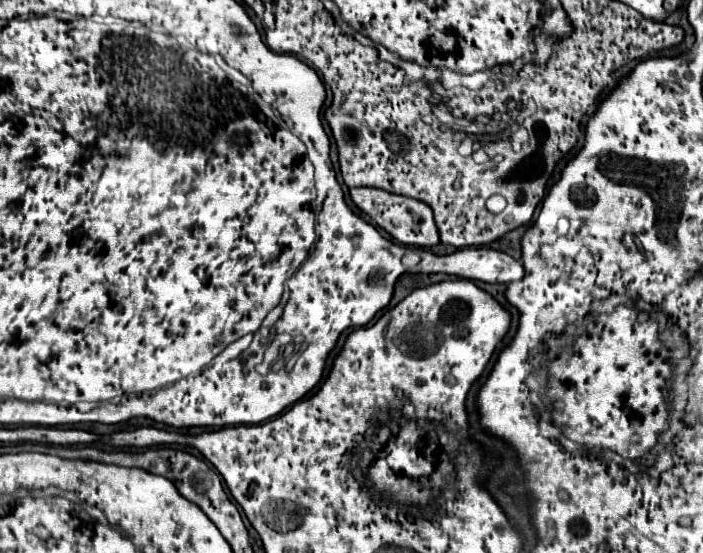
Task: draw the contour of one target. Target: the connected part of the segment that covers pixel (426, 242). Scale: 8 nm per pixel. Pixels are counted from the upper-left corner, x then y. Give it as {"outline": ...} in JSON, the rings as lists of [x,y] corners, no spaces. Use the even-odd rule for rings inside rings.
{"outline":[[[372,187],[350,189],[350,197],[360,211],[364,211],[376,225],[380,225],[384,231],[388,231],[398,243],[410,245],[410,247],[432,247],[432,245],[440,243],[440,235],[438,235],[438,227],[434,223],[432,209],[426,203],[412,199],[412,197],[388,193],[382,189],[372,189]]]}

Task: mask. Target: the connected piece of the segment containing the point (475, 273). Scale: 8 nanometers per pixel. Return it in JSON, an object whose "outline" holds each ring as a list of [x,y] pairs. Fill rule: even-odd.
{"outline":[[[486,247],[458,249],[450,255],[434,255],[430,251],[422,251],[422,261],[412,271],[414,273],[446,273],[446,275],[468,279],[468,281],[484,281],[484,283],[512,283],[524,277],[524,267],[520,261],[512,259],[506,253],[486,249]]]}

